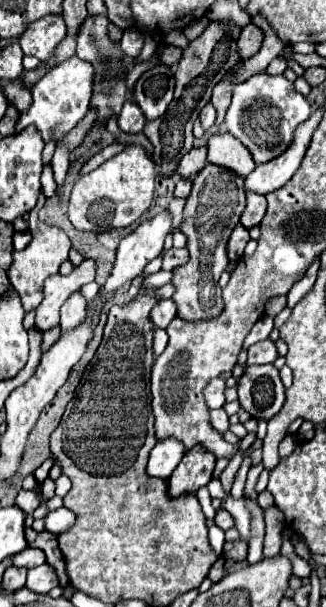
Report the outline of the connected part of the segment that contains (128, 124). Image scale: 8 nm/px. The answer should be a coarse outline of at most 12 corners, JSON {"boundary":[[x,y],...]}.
{"boundary":[[126,101],[118,127],[124,133],[140,133],[146,117],[134,101]]}

